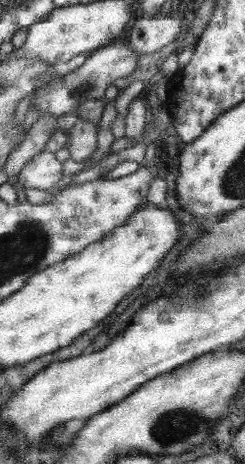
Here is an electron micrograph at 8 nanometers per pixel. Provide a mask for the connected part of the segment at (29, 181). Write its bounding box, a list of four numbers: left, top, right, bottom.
[17,151,63,190]

